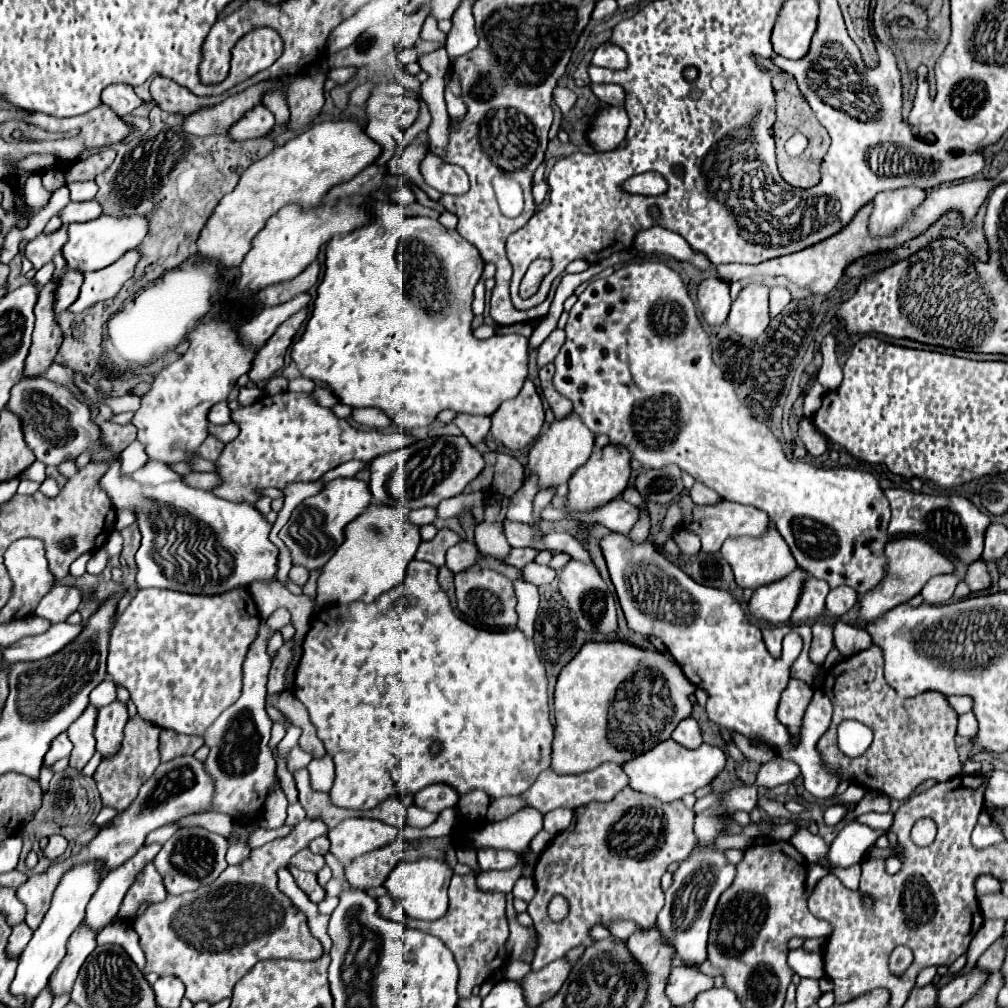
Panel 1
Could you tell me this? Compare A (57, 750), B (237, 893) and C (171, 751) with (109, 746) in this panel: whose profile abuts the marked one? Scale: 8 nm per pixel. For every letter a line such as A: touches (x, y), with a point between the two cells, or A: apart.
A: apart
B: apart
C: apart

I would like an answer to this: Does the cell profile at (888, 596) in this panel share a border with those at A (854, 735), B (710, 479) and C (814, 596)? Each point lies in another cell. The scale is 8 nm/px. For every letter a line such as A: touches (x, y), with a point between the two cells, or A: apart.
A: apart
B: touches (886, 569)
C: apart

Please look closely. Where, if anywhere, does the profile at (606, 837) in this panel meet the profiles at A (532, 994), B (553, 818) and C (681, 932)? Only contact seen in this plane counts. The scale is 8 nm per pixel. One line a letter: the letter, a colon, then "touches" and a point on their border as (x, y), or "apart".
A: touches (552, 962)
B: touches (568, 826)
C: touches (695, 839)

